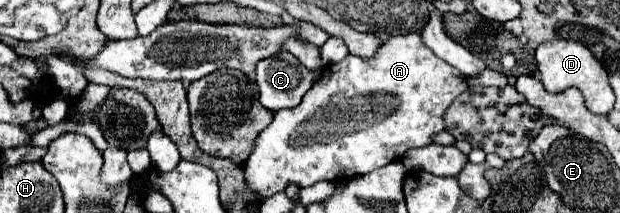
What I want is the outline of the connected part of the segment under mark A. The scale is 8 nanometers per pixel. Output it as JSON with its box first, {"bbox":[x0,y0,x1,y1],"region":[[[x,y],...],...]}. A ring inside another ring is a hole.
{"bbox":[242,33,468,197],"region":[[[408,33],[408,35],[398,35],[398,37],[390,37],[380,49],[378,53],[372,57],[372,59],[360,59],[356,55],[348,55],[344,61],[340,63],[334,63],[334,65],[328,65],[324,67],[320,79],[314,83],[312,91],[308,91],[302,99],[302,103],[298,107],[292,107],[292,109],[280,109],[274,113],[274,121],[256,137],[254,141],[254,149],[248,157],[248,161],[242,165],[244,169],[244,177],[246,177],[246,187],[250,193],[256,193],[260,197],[272,197],[274,193],[278,191],[284,191],[288,185],[296,185],[296,187],[310,187],[318,181],[348,181],[356,175],[364,175],[364,173],[370,173],[382,165],[388,165],[392,161],[400,161],[404,157],[404,153],[408,149],[414,149],[414,147],[424,147],[424,145],[430,145],[432,143],[432,135],[434,133],[440,133],[444,131],[444,113],[446,109],[452,105],[452,101],[464,93],[468,89],[466,85],[466,79],[460,75],[460,71],[456,71],[452,65],[448,65],[446,61],[442,61],[440,57],[436,57],[420,39],[418,33]]]}

